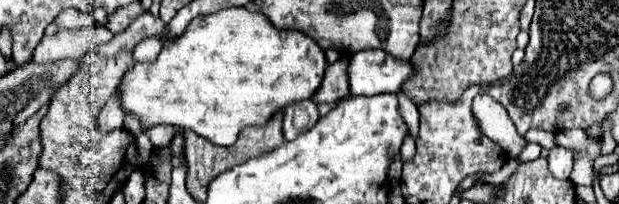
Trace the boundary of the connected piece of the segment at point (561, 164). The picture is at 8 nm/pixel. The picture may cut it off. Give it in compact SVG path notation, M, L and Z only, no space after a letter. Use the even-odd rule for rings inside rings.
M553 148L549 152L549 170L555 178L569 178L573 168L573 152L567 148Z

